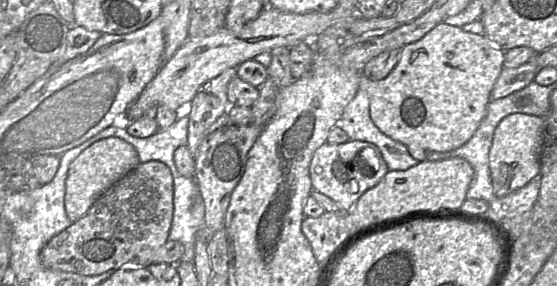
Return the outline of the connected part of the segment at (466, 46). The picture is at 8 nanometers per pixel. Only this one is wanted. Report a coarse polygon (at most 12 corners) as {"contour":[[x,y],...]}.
{"contour":[[441,22],[383,80],[375,125],[448,152],[485,117],[505,51]]}

